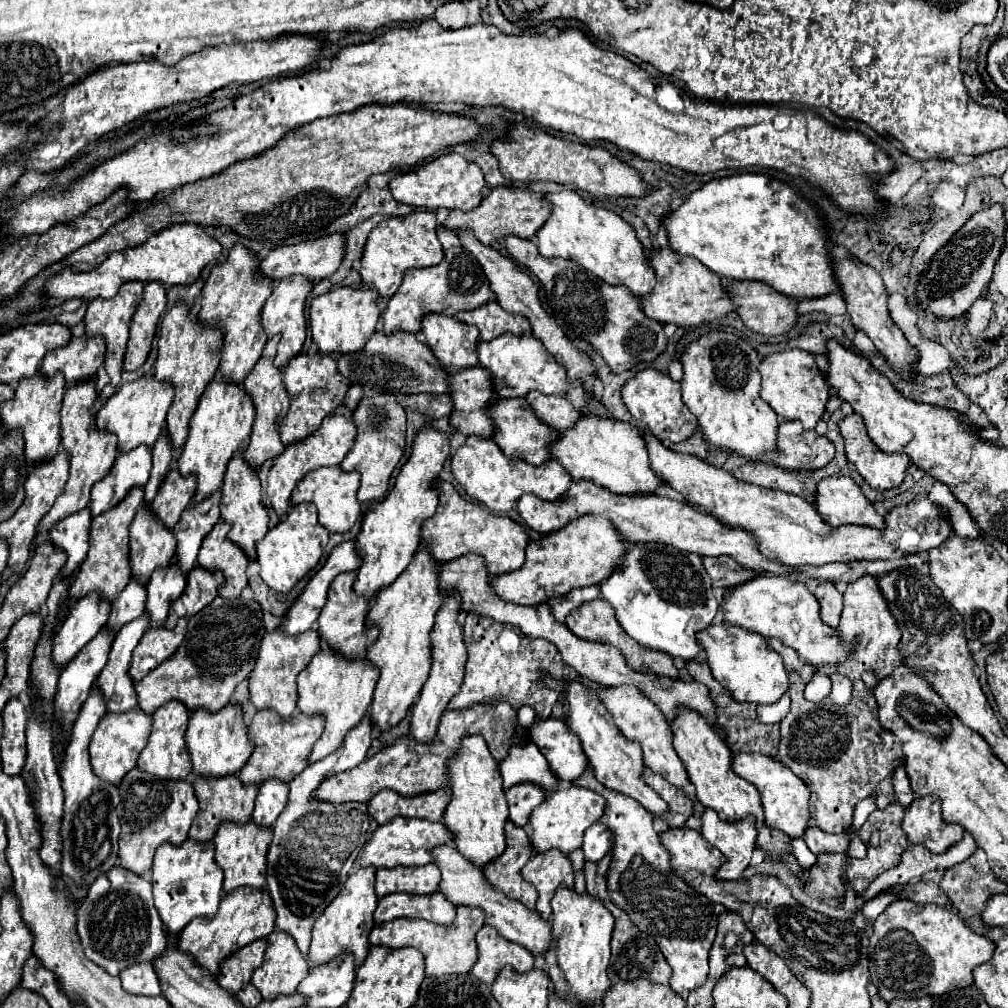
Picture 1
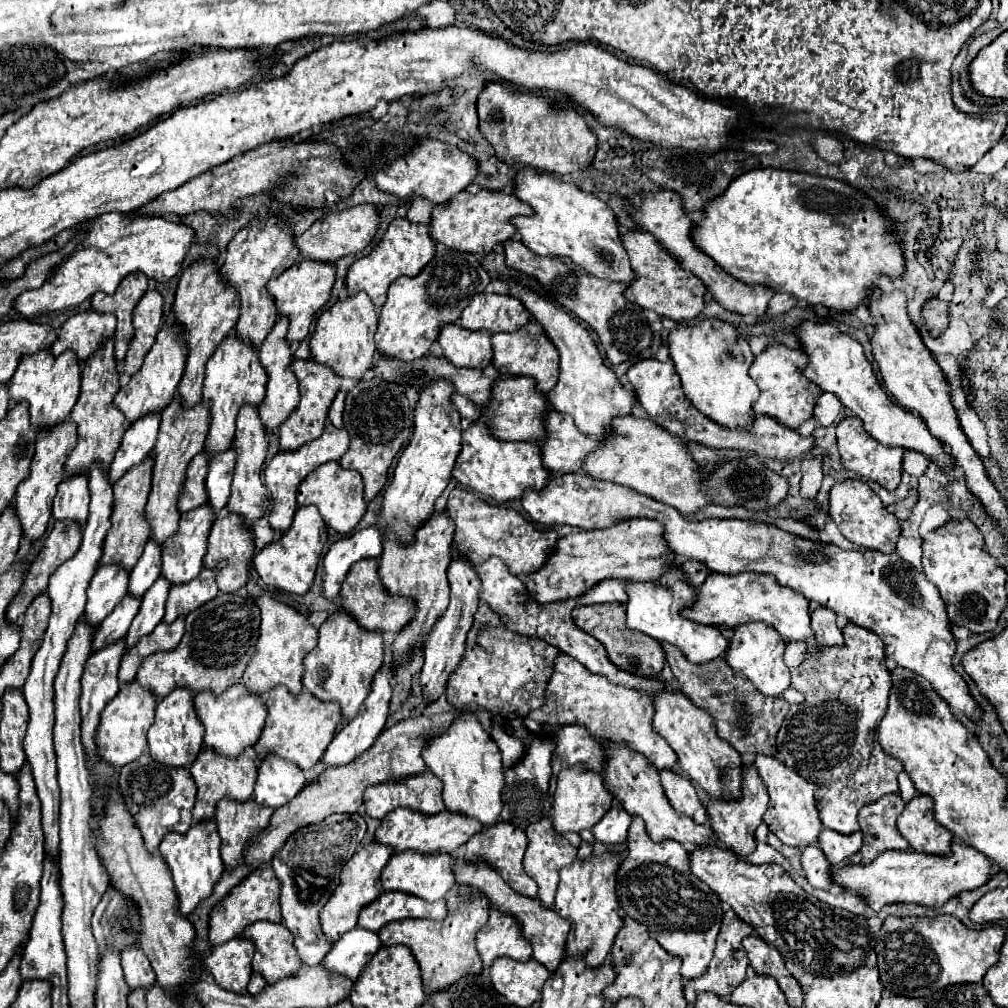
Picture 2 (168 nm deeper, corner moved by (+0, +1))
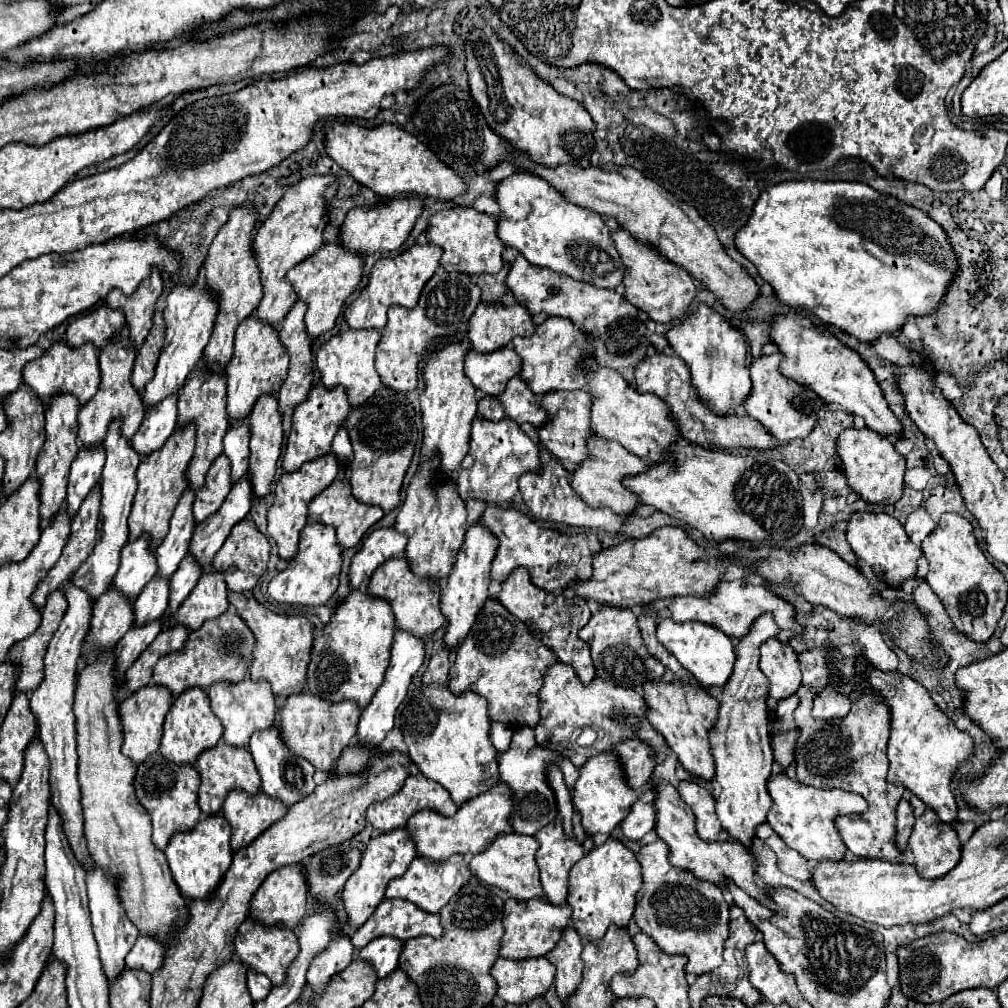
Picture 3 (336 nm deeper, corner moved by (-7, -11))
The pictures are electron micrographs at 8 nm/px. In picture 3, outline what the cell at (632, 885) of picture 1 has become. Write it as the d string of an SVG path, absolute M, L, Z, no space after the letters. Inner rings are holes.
M658 840L644 844L638 852L644 884L636 896L634 918L644 934L648 934L664 952L686 954L688 974L706 974L722 964L722 948L728 938L728 904L722 890L710 882L698 880L688 870L670 866L668 846Z

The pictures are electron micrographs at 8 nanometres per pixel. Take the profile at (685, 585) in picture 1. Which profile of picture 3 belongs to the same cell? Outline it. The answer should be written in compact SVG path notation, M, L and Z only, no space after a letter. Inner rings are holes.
M664 618L658 624L656 636L704 688L716 688L728 682L736 654L732 640L722 630L701 622L676 623L672 618Z

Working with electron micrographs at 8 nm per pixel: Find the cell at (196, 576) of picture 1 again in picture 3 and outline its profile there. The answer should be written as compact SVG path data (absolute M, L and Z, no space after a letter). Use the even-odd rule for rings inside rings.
M204 574L190 596L178 608L178 614L168 618L168 624L182 624L190 630L198 630L206 620L218 618L228 608L224 574Z

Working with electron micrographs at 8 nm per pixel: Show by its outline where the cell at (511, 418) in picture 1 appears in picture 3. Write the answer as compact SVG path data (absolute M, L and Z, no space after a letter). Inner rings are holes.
M590 438L588 448L592 456L580 464L580 470L572 472L572 488L576 490L576 494L582 496L588 502L588 506L606 506L606 508L612 508L616 514L634 514L636 508L640 506L640 498L634 496L632 490L628 490L622 484L622 480L646 472L650 464L630 454L624 446L612 440Z

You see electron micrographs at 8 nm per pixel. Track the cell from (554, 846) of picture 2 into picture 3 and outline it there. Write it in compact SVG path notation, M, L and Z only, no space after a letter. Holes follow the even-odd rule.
M562 818L538 830L536 840L540 842L536 862L540 866L540 880L546 898L552 904L564 904L568 896L568 872L582 858L584 848L578 840L566 838Z

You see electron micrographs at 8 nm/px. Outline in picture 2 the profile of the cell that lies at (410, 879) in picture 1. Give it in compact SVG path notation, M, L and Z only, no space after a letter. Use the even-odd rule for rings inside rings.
M413 850L399 852L399 854L393 854L391 860L387 862L387 866L383 868L381 884L383 884L383 890L407 892L417 898L423 898L425 902L443 900L445 894L455 884L453 864L455 864L455 858L451 854L421 854L421 852L413 852Z

